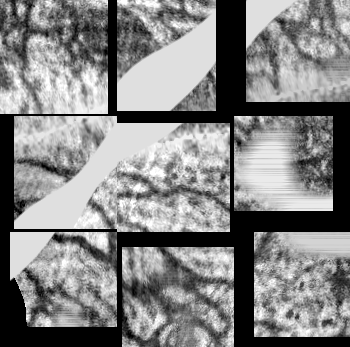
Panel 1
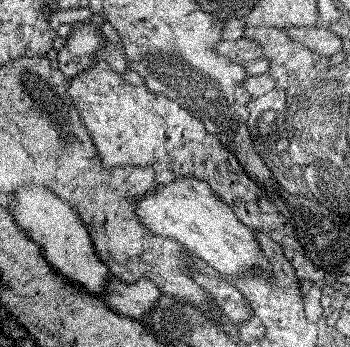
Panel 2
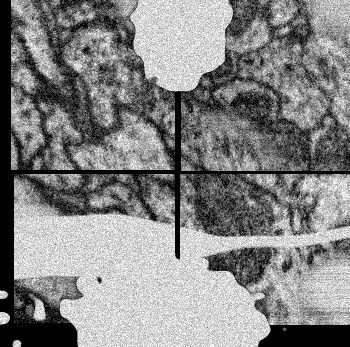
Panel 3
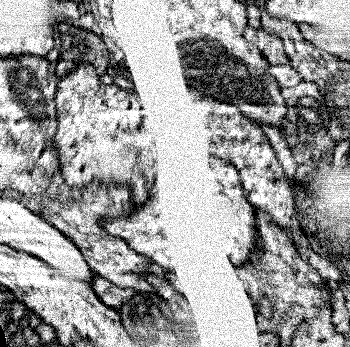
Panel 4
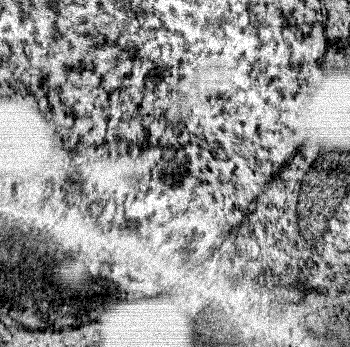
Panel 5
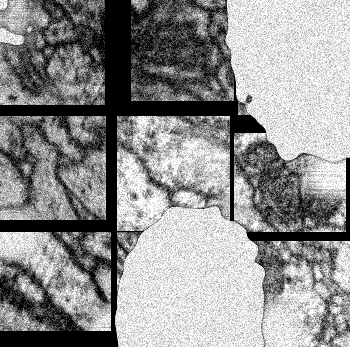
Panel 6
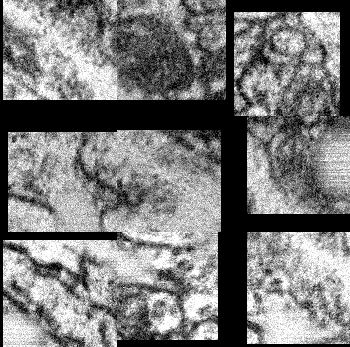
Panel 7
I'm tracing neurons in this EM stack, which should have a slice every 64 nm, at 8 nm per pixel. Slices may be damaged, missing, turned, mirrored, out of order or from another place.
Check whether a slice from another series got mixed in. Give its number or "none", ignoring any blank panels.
5

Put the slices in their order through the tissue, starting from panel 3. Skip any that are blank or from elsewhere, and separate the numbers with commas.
3, 6, 7, 1, 4, 2

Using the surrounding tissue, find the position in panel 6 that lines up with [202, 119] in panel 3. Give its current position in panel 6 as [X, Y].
[209, 153]

